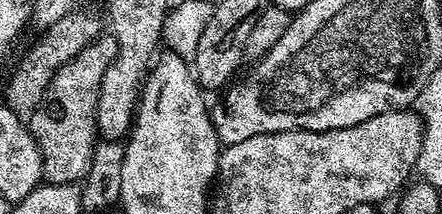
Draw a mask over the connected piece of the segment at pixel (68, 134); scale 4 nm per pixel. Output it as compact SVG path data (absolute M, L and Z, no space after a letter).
M101 35L53 75L43 102L29 118L29 128L43 156L43 175L53 185L74 185L87 176L97 144L95 112L101 79L117 55L117 39Z

